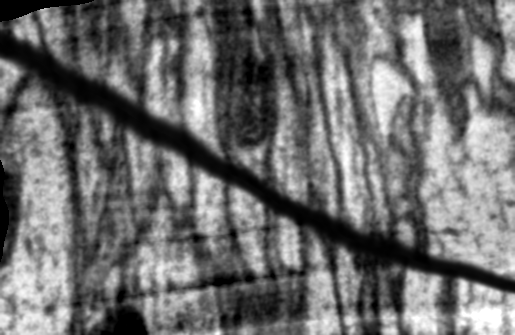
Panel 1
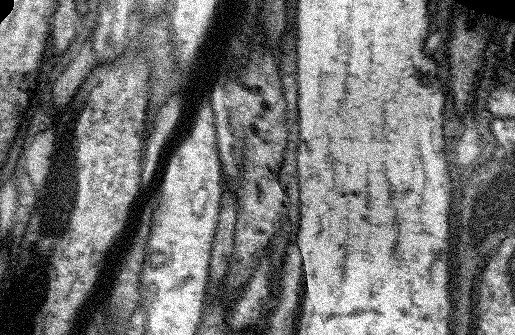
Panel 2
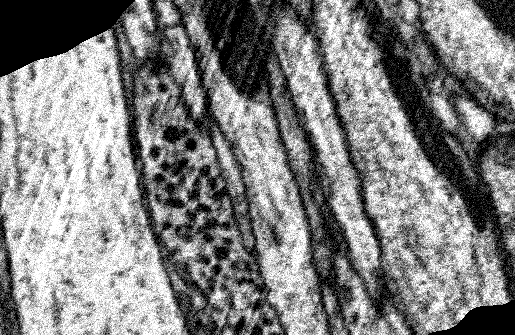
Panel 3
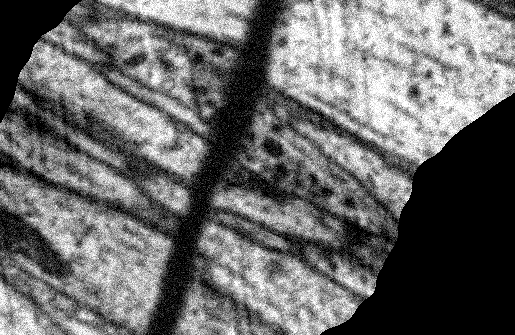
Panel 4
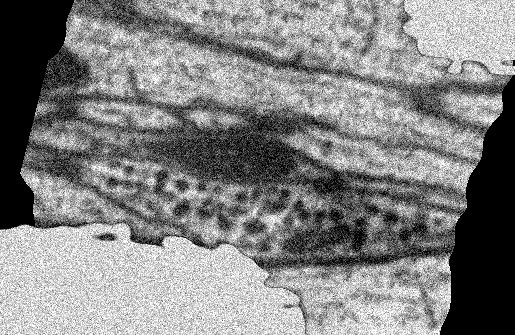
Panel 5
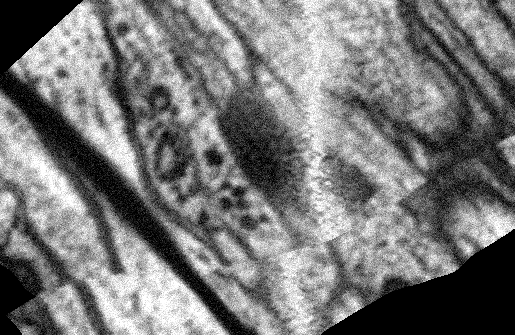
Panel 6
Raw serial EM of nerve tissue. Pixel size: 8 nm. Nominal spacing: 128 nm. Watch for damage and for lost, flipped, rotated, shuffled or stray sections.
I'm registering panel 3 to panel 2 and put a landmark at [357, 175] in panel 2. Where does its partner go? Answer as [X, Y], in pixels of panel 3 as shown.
[97, 264]

